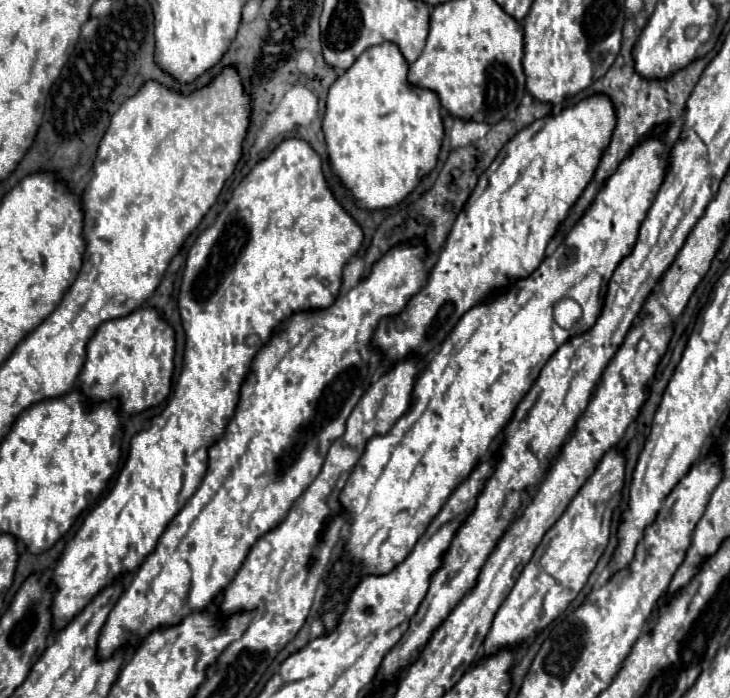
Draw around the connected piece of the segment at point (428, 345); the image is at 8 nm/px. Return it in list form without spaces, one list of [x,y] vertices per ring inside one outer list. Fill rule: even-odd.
[[[593,94],[567,108],[567,112],[551,114],[535,120],[519,130],[507,146],[497,154],[495,162],[481,174],[467,206],[463,206],[455,226],[447,238],[447,246],[441,252],[435,268],[429,274],[425,288],[421,288],[395,318],[383,318],[375,332],[375,346],[379,346],[393,362],[415,352],[417,358],[429,358],[449,336],[459,318],[481,300],[489,298],[493,290],[507,286],[511,278],[525,278],[545,258],[547,244],[567,218],[569,210],[593,180],[603,152],[611,142],[611,134],[617,124],[615,104],[607,94]]]

